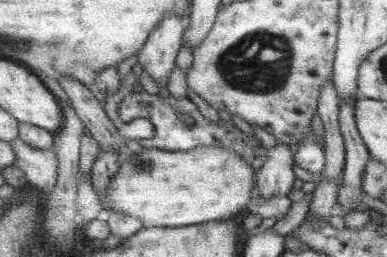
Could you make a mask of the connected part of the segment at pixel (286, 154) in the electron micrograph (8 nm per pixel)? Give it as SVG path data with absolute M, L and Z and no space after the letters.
M278 141L276 147L269 149L267 160L259 166L258 189L263 193L263 198L277 198L288 196L297 175L293 165L296 163L296 146L287 145Z

